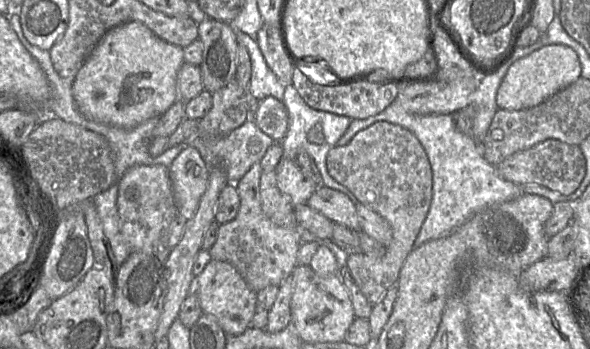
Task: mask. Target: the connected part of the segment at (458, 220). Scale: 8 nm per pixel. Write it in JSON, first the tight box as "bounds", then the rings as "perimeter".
{"bounds":[336,101,523,248],"perimeter":[[[394,101],[382,112],[366,119],[353,119],[344,135],[338,140],[336,146],[345,146],[359,131],[371,126],[378,121],[386,121],[400,125],[410,130],[422,144],[433,175],[433,196],[431,205],[420,231],[413,244],[418,248],[424,243],[450,235],[466,223],[475,213],[495,203],[509,201],[523,194],[520,184],[508,181],[499,176],[495,166],[490,164],[482,153],[482,143],[478,143],[471,135],[460,132],[455,124],[452,114],[419,115],[406,112],[399,102]]]}

